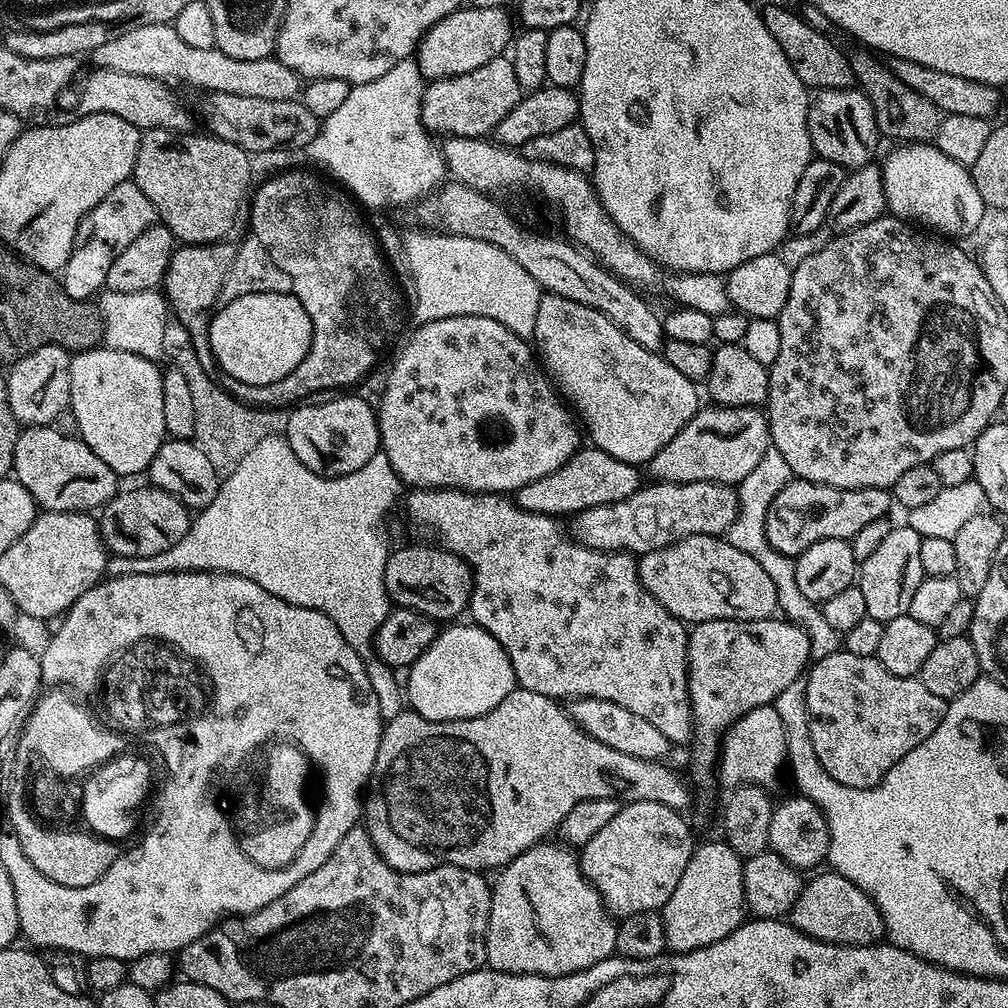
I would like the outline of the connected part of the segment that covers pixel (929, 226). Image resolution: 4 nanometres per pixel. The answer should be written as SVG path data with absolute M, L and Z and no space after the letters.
M932 142L923 144L901 143L893 148L896 149L885 158L884 164L882 163L886 208L891 215L905 222L915 222L921 229L931 230L944 238L968 236L983 222L986 205L982 202L982 194L978 194L978 186L974 186L974 178L967 167L954 161L953 158L947 157Z

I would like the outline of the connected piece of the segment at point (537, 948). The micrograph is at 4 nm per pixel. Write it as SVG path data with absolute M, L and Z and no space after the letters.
M541 842L506 867L491 885L492 905L486 934L487 967L519 976L569 976L608 959L616 952L617 921L606 911L598 890L582 874L577 853L563 843Z

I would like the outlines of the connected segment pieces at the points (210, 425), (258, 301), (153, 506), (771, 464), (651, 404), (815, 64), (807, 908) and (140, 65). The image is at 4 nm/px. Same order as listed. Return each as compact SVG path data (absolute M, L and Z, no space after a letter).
M170 316L166 322L163 350L171 365L181 369L190 385L194 403L193 440L202 454L212 463L221 479L229 476L246 456L264 438L283 433L288 427L288 412L280 408L252 407L225 391L204 372L195 349L190 345L187 329L178 319Z
M291 292L250 293L216 312L208 337L212 356L230 378L261 388L286 378L306 358L312 345L312 323L300 299Z
M145 486L129 492L117 491L116 497L104 505L98 516L100 537L112 556L145 556L170 550L182 539L190 523L190 510L177 496L166 490Z
M769 447L761 461L750 470L750 474L737 485L737 496L739 498L739 514L733 524L735 531L742 530L740 545L744 552L750 554L755 561L762 566L762 570L770 575L770 580L776 590L776 605L779 611L790 610L789 617L797 620L800 627L804 628L810 638L809 661L816 663L822 658L828 657L841 649L841 633L831 629L823 617L817 601L806 598L798 587L796 562L793 557L786 556L770 546L768 535L765 534L765 520L768 517L768 508L773 504L774 498L793 479L790 466L787 465L784 456L777 452L776 448Z
M551 294L541 295L538 322L534 322L534 344L542 367L554 381L559 395L575 409L578 416L580 411L579 419L582 424L584 419L583 427L586 432L588 427L592 435L591 443L627 464L647 465L701 407L702 401L696 393L697 385L690 378L678 374L678 370L674 370L674 366L670 366L660 352L638 346L638 342L618 330L618 326L614 326L606 314L584 306L582 302Z
M768 4L762 8L766 22L766 30L770 30L774 42L782 46L782 54L786 54L786 62L794 66L794 74L802 78L804 87L809 90L822 88L847 88L853 83L854 73L849 53L843 52L828 32L819 32L814 26L805 22L799 11L791 12L780 4Z
M820 870L813 876L816 877L809 884L807 881L801 887L800 897L792 907L790 923L793 928L827 944L870 946L885 939L884 920L878 906L863 890L854 886L850 878L842 878L842 874L831 870Z
M155 24L154 26L138 26L134 30L126 30L126 34L118 34L110 42L98 46L90 54L91 63L106 70L119 70L122 74L142 74L142 78L154 78L177 85L189 84L192 88L201 88L201 93L221 92L222 94L238 94L242 98L274 98L275 100L294 100L301 95L302 78L290 66L282 61L267 56L266 58L230 58L230 54L222 54L220 48L202 50L198 46L190 46L178 35L172 24Z

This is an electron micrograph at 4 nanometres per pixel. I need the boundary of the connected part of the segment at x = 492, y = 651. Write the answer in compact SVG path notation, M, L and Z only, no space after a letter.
M475 622L453 623L437 631L434 642L407 669L406 704L427 720L465 720L486 714L517 687L506 650Z

